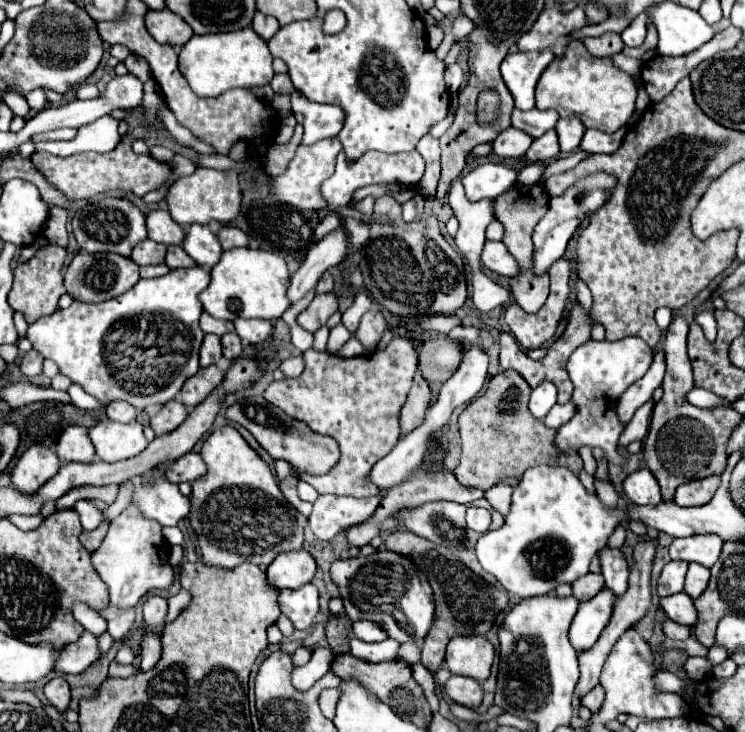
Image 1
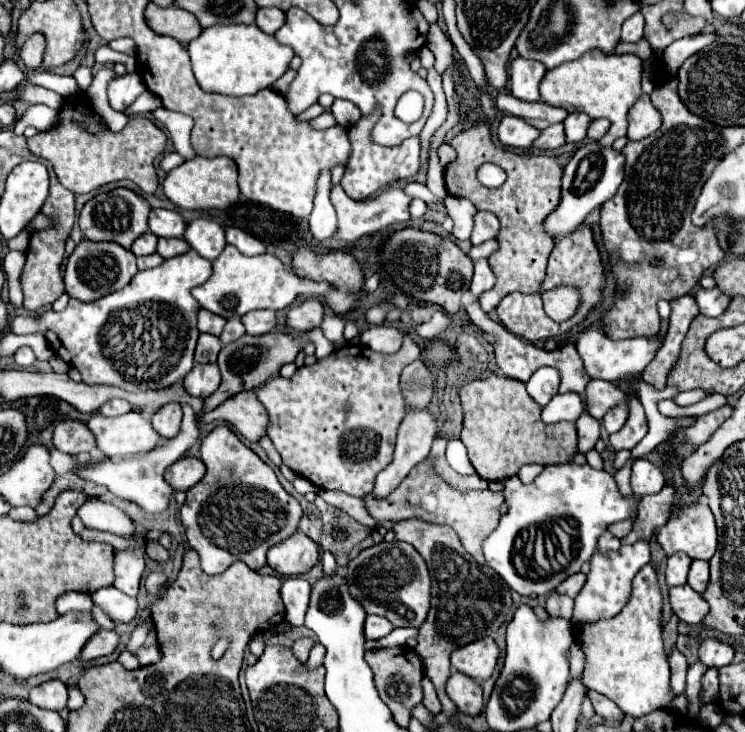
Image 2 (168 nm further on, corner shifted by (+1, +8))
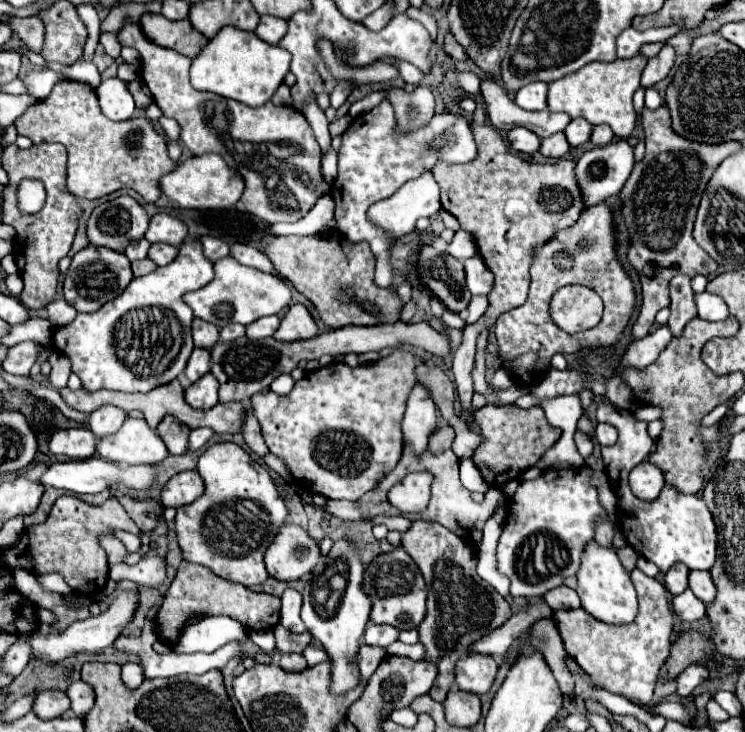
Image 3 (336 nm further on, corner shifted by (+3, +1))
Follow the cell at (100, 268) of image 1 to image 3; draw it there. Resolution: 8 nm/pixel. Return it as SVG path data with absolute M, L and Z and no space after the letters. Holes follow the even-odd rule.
M86 246L84 250L76 252L72 264L64 278L64 300L74 306L78 312L96 312L102 304L114 300L124 292L124 288L132 280L130 260L110 248L94 248Z

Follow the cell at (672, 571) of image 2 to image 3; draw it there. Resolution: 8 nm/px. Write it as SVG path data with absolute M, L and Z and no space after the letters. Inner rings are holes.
M676 562L668 572L666 572L666 588L670 594L682 594L688 588L688 574L690 570L686 568L686 564Z

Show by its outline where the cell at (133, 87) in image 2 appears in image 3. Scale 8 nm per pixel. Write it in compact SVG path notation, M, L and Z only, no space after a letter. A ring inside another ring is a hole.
M110 78L104 80L98 88L96 94L100 98L100 108L106 118L110 120L128 120L134 114L134 98L128 92L126 84L120 78Z

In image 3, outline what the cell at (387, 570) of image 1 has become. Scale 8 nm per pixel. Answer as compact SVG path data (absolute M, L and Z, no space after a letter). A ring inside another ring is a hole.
M402 546L392 552L378 554L366 566L362 588L372 602L370 620L374 624L390 624L398 630L412 630L418 628L422 618L426 616L426 584L422 572L414 564L414 560L402 550Z

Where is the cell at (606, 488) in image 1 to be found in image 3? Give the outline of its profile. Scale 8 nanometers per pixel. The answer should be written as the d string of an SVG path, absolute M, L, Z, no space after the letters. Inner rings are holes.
M576 432L576 436L574 436L574 440L576 440L576 446L578 446L578 452L580 452L580 456L586 460L590 454L592 454L592 448L594 448L594 442L588 438L588 436L584 436L582 432Z

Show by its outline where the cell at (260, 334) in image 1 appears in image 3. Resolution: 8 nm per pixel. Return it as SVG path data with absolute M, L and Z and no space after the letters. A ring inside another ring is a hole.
M270 316L270 318L260 318L258 322L252 322L250 326L246 326L246 336L260 340L266 336L272 336L280 326L280 318L278 316Z

